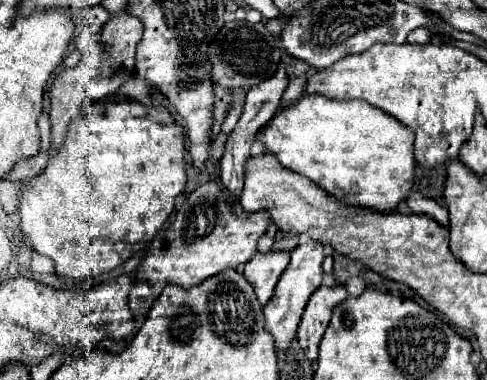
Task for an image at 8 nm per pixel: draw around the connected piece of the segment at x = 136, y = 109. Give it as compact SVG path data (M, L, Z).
M94 102L82 110L82 116L78 116L78 120L70 122L66 140L60 146L60 150L50 158L46 170L38 174L36 178L32 178L32 182L22 192L20 206L18 206L22 232L30 238L32 248L38 254L54 260L54 270L58 276L68 276L72 280L90 280L90 278L96 278L98 274L112 272L116 266L126 262L130 256L146 250L152 238L162 230L164 222L172 214L174 200L178 194L184 192L184 186L186 186L186 132L182 126L172 122L170 114L162 106L144 106L138 102L118 102L118 104Z

